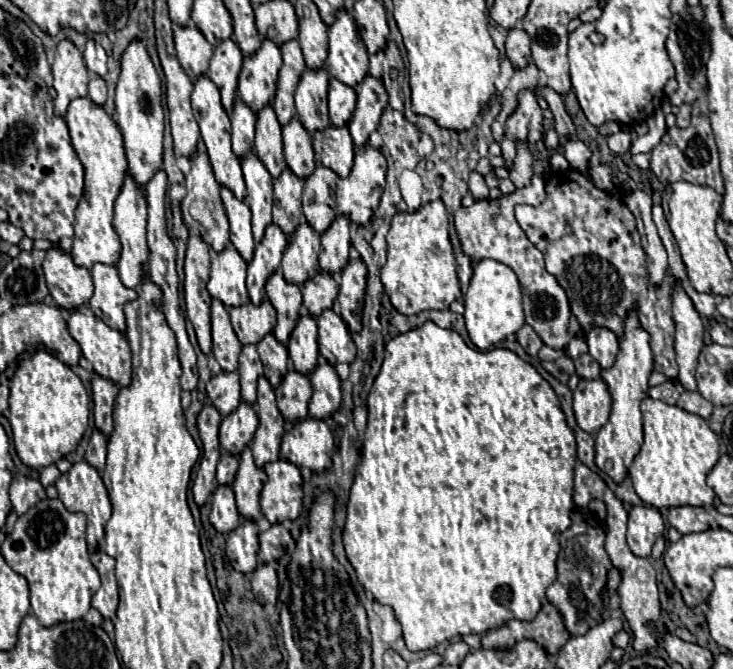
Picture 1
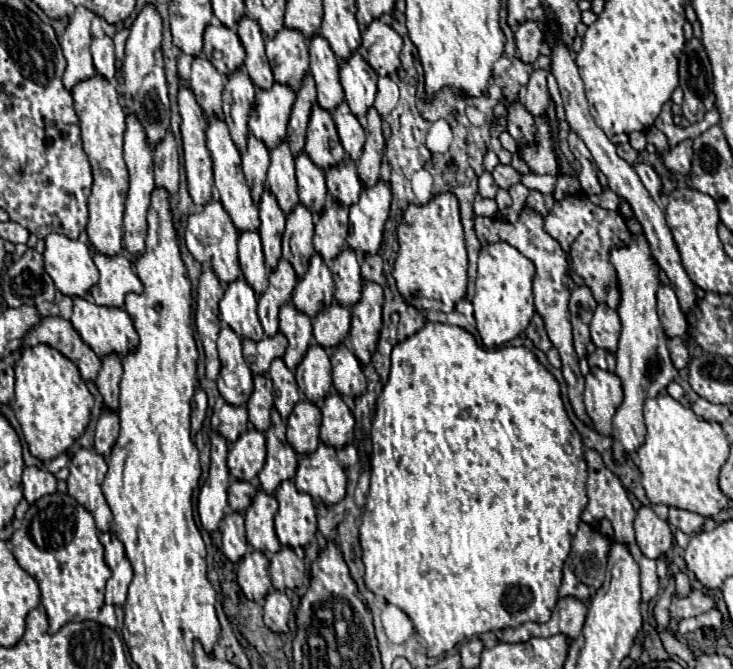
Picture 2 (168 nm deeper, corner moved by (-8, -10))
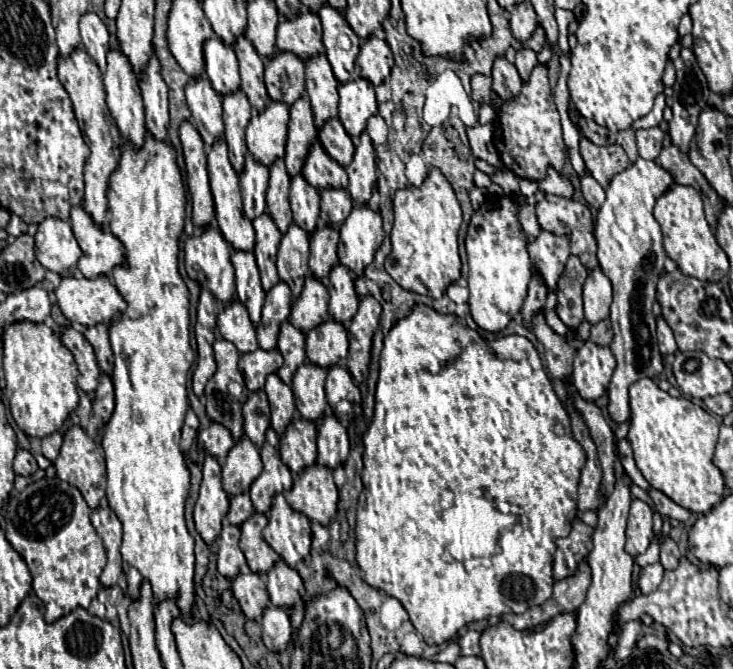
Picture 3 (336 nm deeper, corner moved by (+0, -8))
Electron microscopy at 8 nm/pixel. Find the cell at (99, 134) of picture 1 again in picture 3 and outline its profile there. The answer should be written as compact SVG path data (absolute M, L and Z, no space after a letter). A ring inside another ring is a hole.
M76 49L68 59L58 59L58 79L68 91L76 119L86 135L88 147L90 147L90 157L84 167L84 183L86 183L86 197L84 197L84 211L100 225L100 229L108 229L108 173L116 169L116 161L120 161L120 135L116 131L114 119L110 117L110 111L106 107L106 91L102 83L102 73L98 65L88 57L84 49Z

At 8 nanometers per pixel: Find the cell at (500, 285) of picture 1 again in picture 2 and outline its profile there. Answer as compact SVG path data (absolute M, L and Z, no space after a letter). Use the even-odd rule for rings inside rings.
M506 241L486 243L480 249L478 257L478 277L476 277L476 295L472 299L476 325L482 337L482 343L488 349L502 347L520 333L526 331L534 315L534 297L532 297L532 279L534 265L524 257L516 247Z

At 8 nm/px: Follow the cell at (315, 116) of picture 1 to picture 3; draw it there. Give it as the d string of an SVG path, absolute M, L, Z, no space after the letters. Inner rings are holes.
M318 139L310 145L302 175L316 189L348 187L348 175L346 175L344 167L336 165L336 161L332 161L332 157L328 157L328 153L324 153L324 149L320 149Z

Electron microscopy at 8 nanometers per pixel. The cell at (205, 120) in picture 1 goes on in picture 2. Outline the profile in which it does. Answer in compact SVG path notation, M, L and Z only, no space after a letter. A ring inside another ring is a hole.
M210 119L206 137L208 137L208 151L210 151L212 163L214 163L214 185L216 185L216 189L218 189L222 207L226 209L226 213L230 215L234 227L236 227L240 233L244 233L244 231L258 231L258 227L260 227L258 207L252 203L248 185L246 185L246 181L244 181L242 165L240 165L240 151L236 149L236 145L234 145L234 141L232 141L232 137L230 137L230 133L228 133L226 123L224 123L222 119Z

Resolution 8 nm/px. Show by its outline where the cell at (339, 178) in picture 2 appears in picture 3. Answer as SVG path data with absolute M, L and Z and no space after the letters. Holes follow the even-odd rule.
M332 187L332 189L322 189L320 197L322 197L322 203L320 203L322 223L338 227L348 217L348 213L352 211L350 193L346 189Z

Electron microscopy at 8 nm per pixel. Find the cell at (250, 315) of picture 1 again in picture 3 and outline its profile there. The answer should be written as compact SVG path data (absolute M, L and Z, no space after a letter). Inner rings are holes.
M256 349L252 353L242 353L240 355L240 371L244 375L246 387L250 391L258 391L264 387L264 379L268 373L276 373L282 365L282 355L278 349L272 351L264 351L264 349Z

